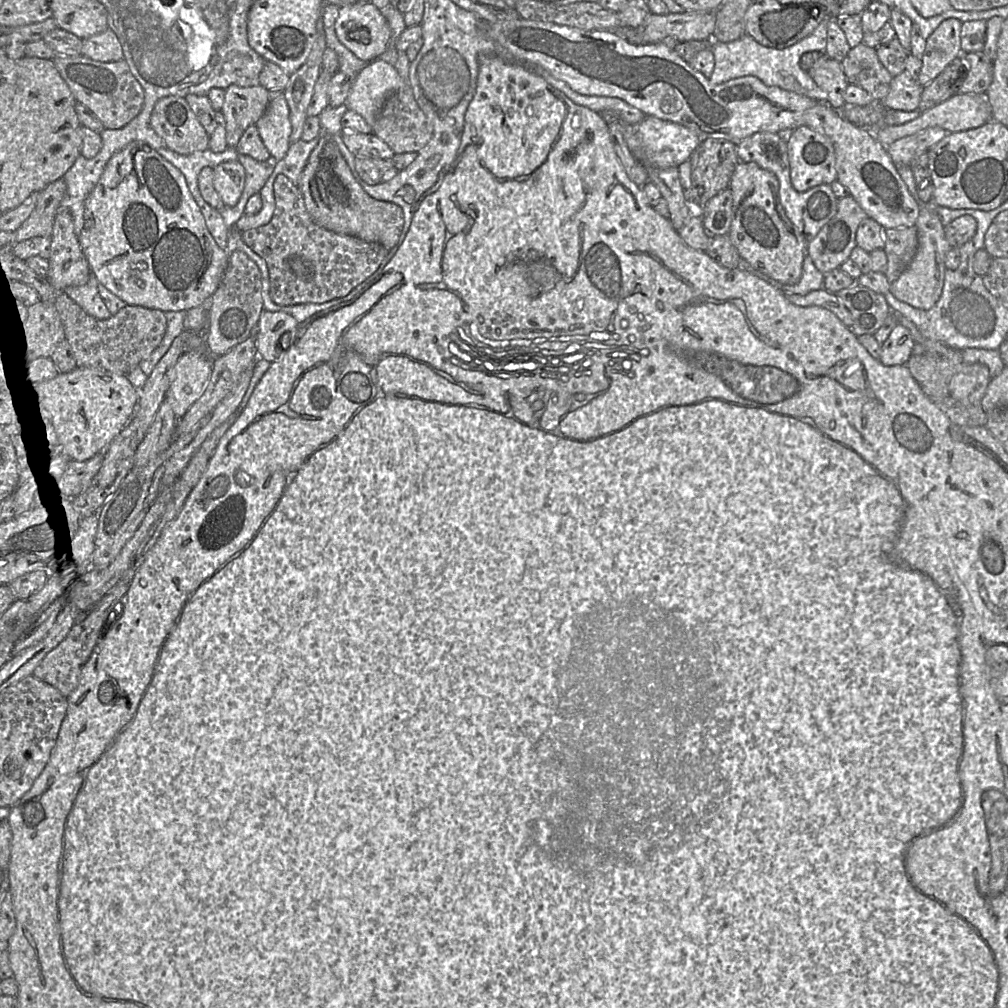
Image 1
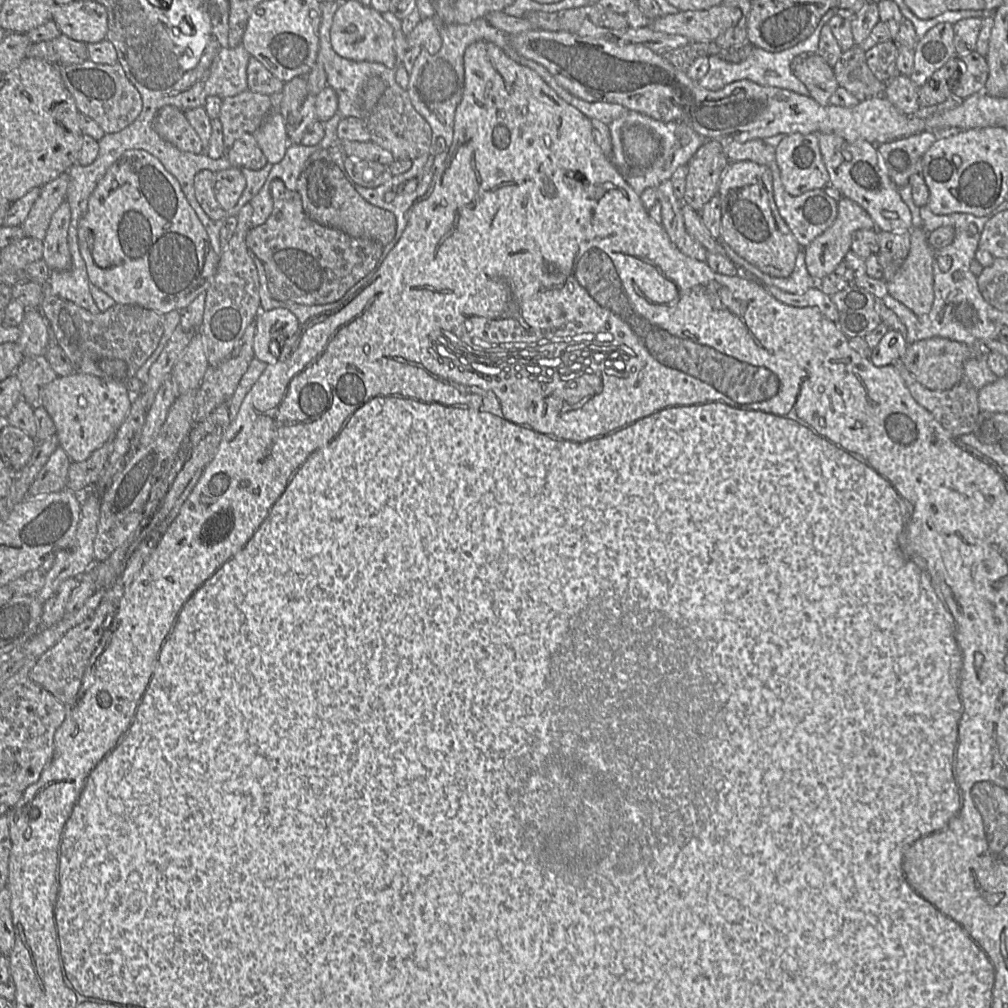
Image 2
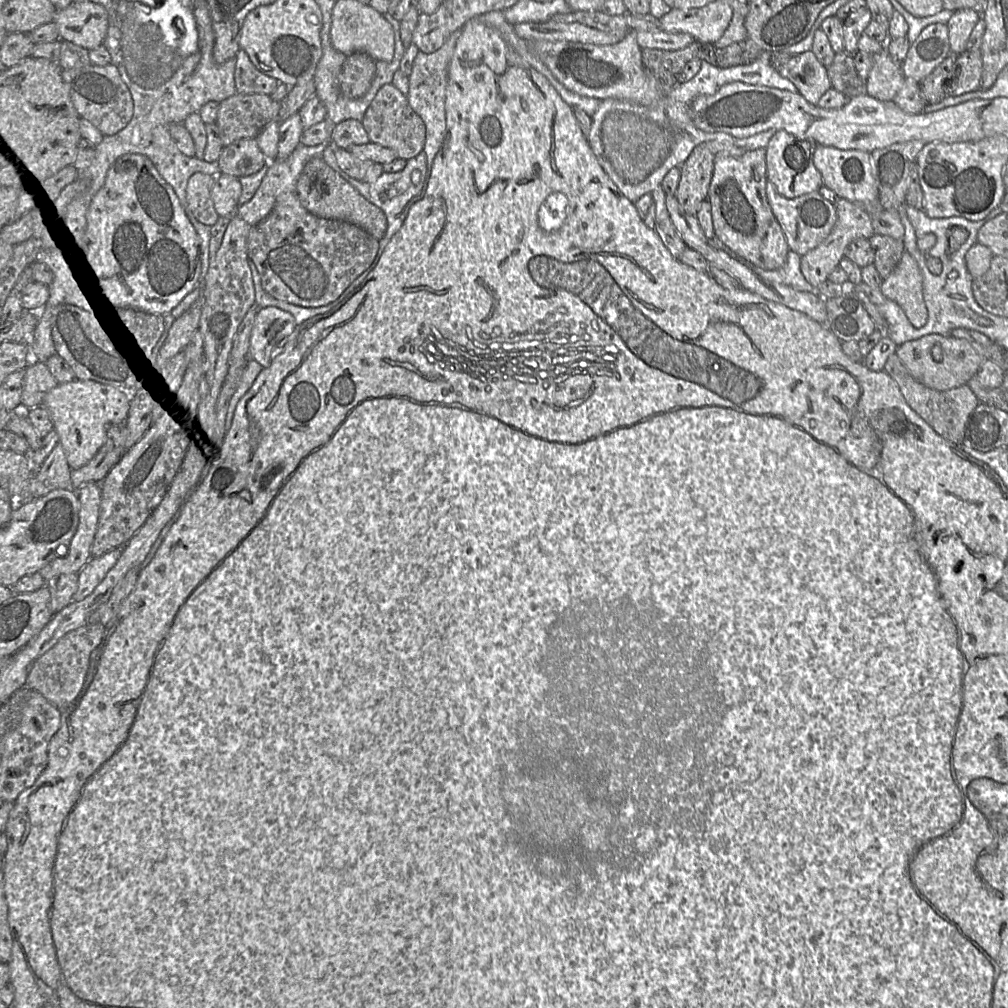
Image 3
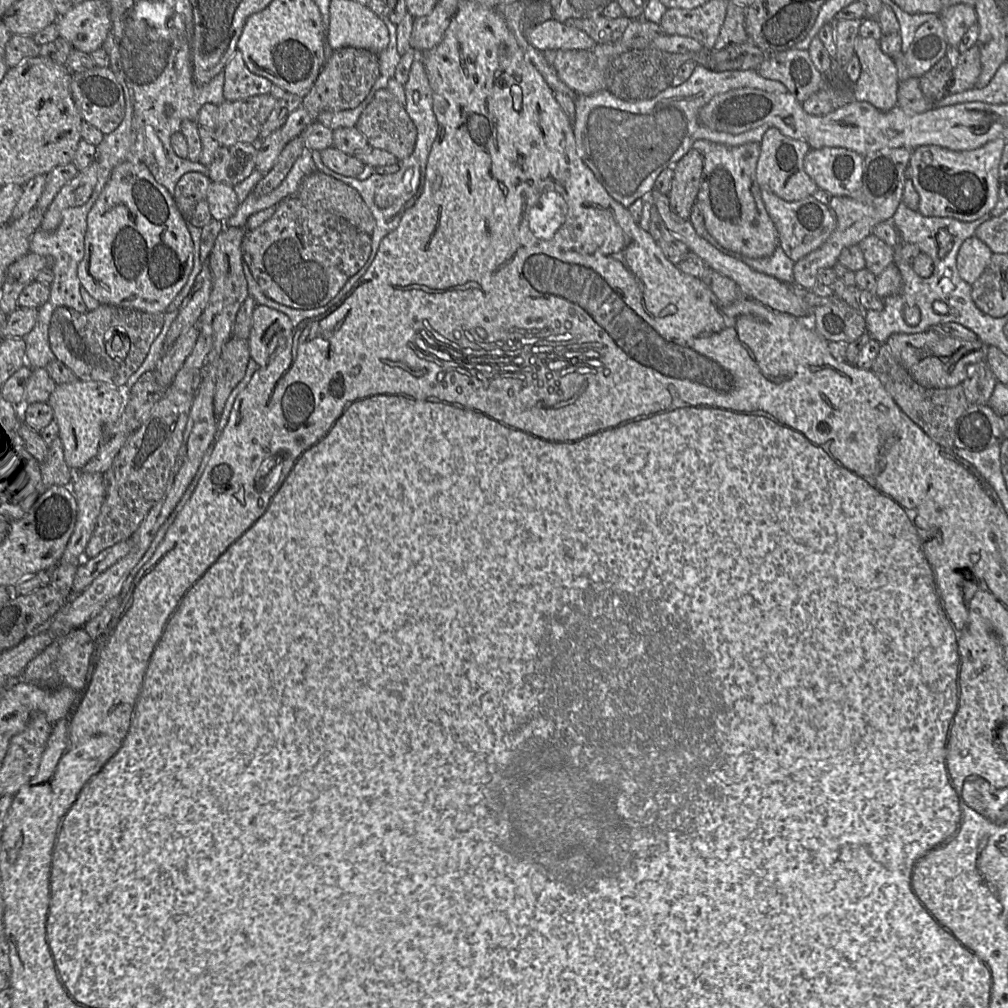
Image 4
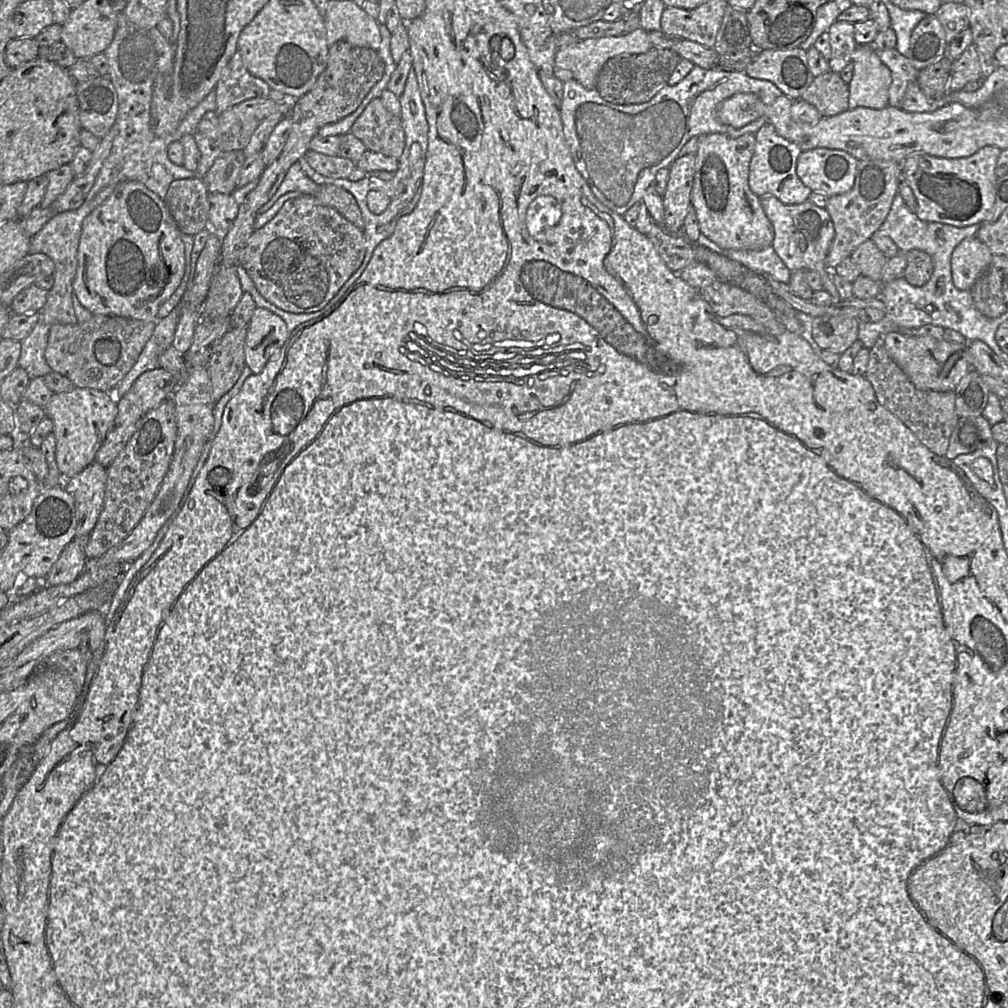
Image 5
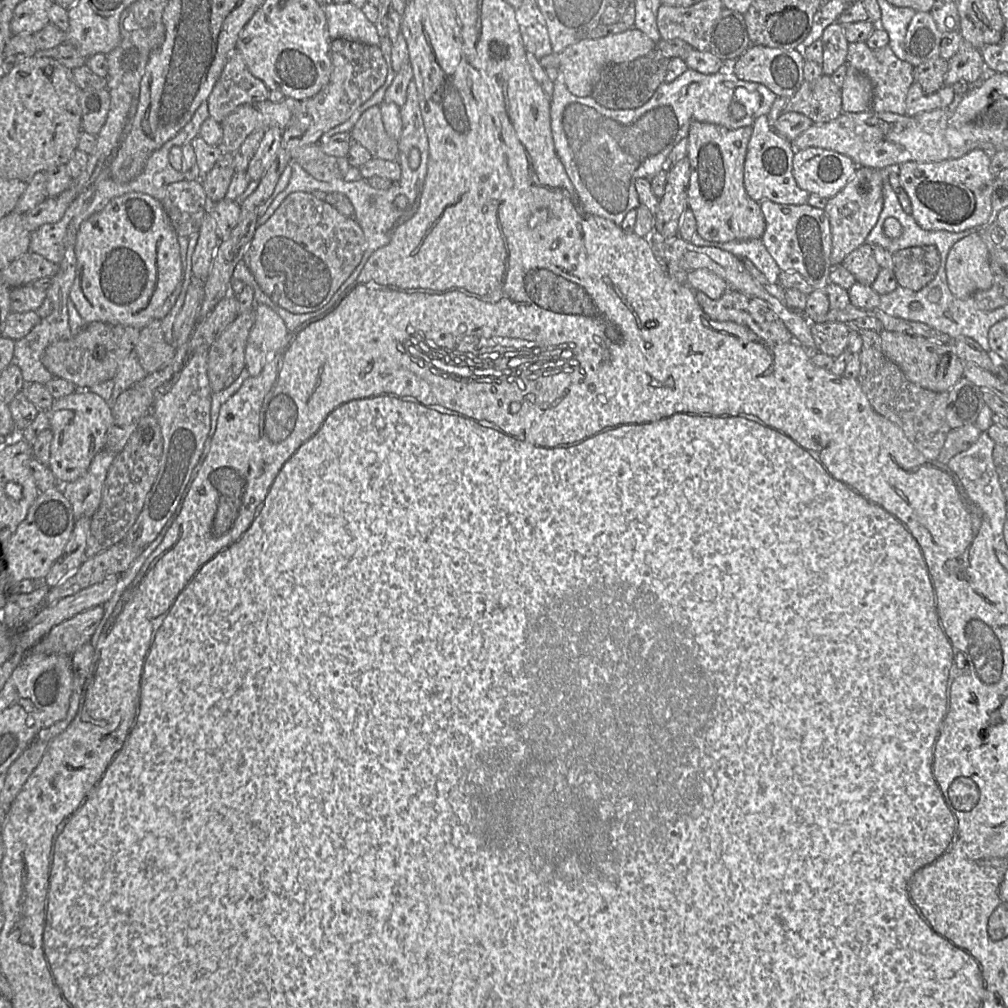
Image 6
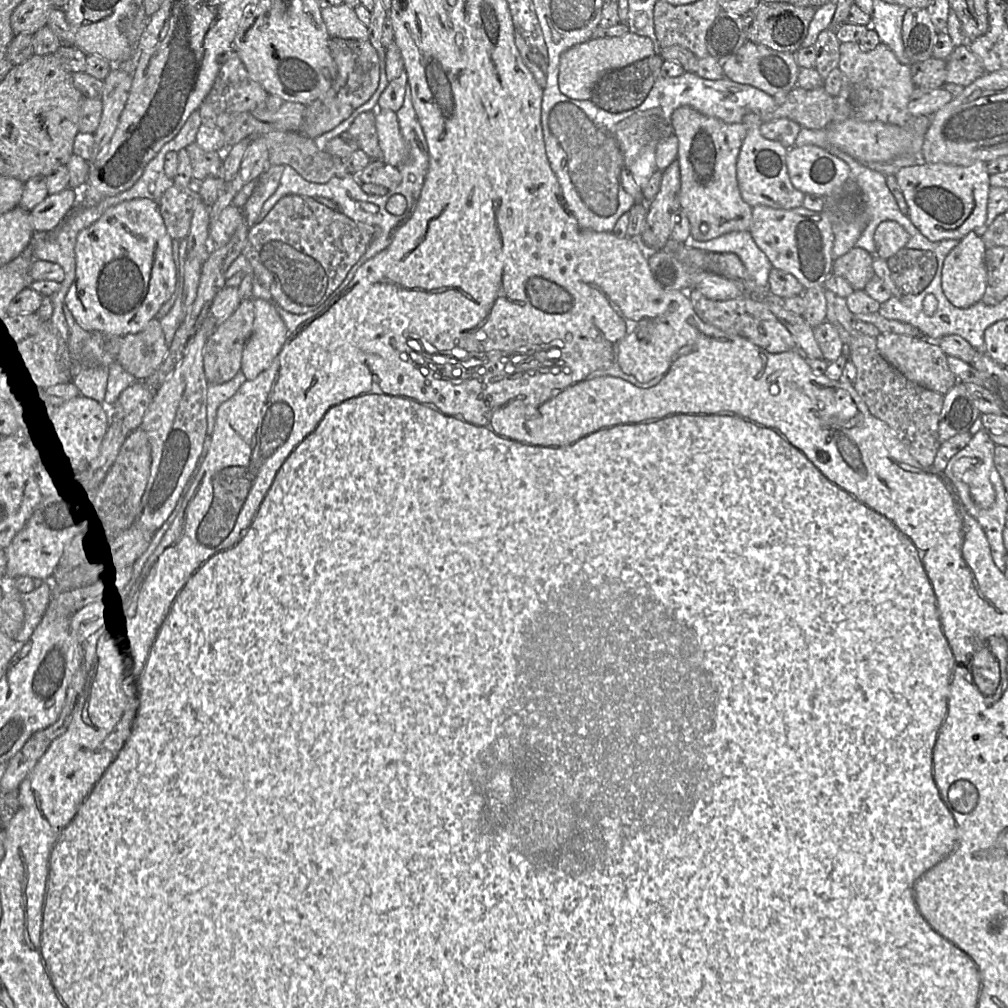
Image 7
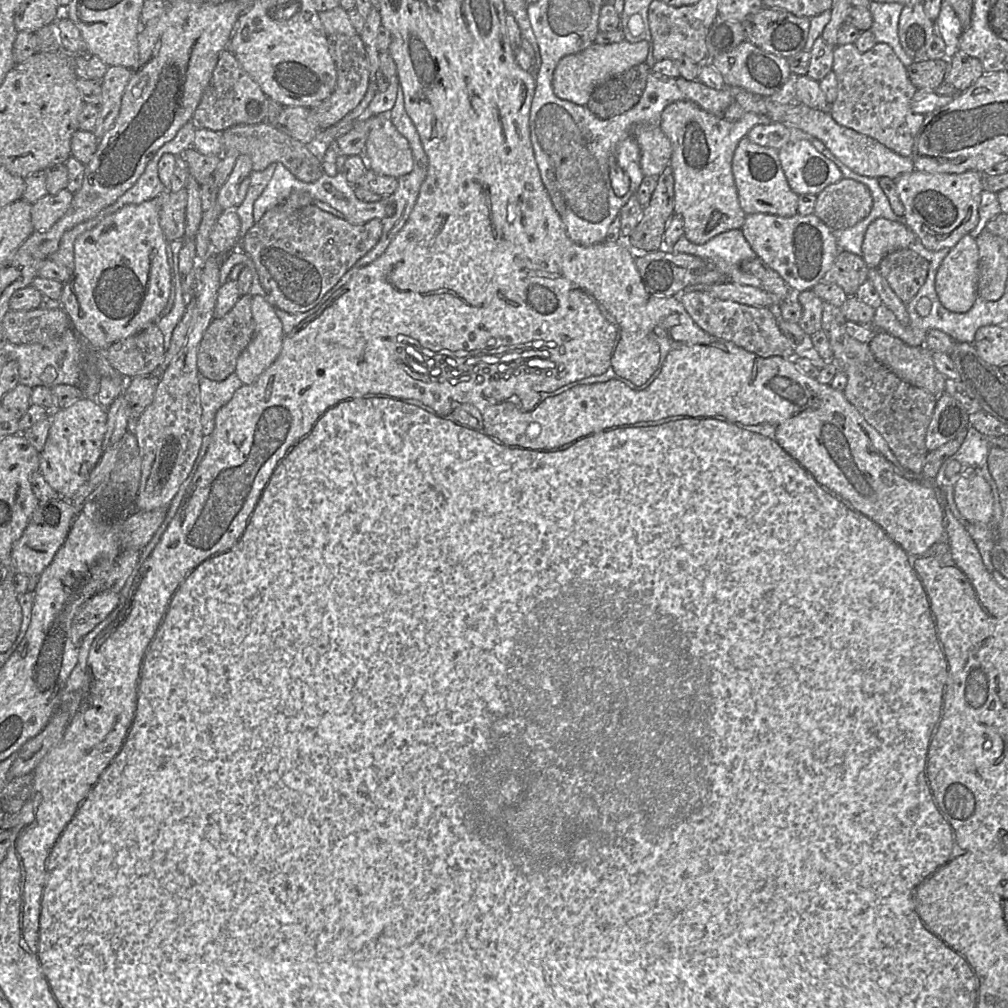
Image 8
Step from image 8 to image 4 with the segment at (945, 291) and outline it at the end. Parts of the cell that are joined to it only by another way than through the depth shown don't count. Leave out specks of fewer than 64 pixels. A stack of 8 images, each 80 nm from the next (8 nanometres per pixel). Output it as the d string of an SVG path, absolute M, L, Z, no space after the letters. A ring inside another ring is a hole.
M975 235L967 238L957 253L956 266L959 276L972 285L987 268L992 254L990 248Z

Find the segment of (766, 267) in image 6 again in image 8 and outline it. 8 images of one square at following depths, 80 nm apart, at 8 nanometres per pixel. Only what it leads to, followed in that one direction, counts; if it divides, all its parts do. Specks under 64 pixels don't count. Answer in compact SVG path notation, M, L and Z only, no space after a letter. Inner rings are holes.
M741 229L721 233L702 245L694 244L682 236L671 251L712 260L716 266L716 271L724 273L728 277L728 281L746 286L762 286L759 279L751 274L744 273L741 269L744 261L758 258Z

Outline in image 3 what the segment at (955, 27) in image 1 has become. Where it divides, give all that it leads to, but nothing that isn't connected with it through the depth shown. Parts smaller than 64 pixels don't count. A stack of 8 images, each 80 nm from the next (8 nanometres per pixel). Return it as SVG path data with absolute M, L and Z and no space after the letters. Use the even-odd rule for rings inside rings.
M933 23L926 26L910 45L900 68L905 78L920 83L950 54L947 25Z

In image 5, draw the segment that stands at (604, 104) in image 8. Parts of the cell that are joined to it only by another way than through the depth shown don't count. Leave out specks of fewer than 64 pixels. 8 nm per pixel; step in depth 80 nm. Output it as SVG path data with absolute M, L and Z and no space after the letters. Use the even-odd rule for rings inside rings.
M652 47L638 55L620 55L609 59L597 78L595 89L605 101L615 105L650 101L664 86L682 58L672 49Z

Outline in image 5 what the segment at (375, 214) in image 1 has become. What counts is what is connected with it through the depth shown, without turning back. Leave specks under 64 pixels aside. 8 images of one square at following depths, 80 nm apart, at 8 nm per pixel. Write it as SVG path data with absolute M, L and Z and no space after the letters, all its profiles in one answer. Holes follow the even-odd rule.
M331 184L319 186L319 191L311 196L316 198L321 204L334 208L346 220L363 231L362 214L354 196L345 189Z

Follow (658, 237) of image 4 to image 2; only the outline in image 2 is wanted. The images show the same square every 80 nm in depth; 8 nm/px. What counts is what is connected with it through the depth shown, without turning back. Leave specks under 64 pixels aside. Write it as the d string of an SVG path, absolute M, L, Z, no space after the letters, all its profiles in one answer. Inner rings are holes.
M670 179L661 183L656 191L661 205L661 225L671 242L680 250L687 234L682 213L684 202L675 196Z

